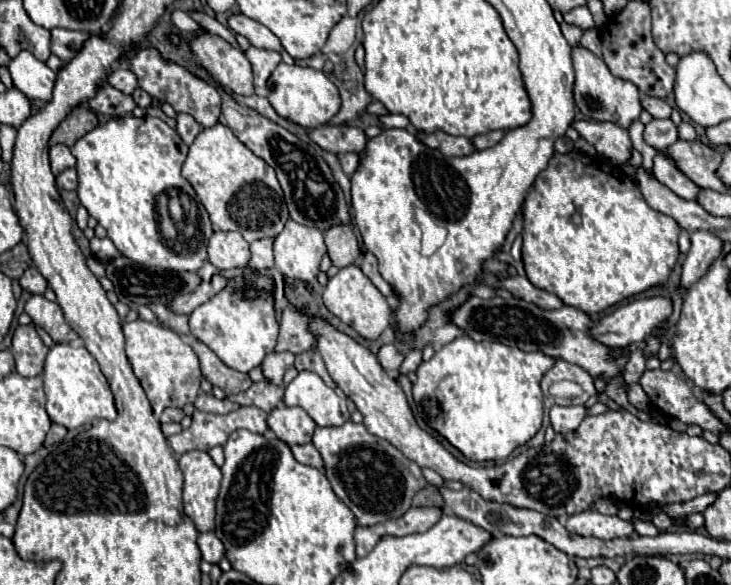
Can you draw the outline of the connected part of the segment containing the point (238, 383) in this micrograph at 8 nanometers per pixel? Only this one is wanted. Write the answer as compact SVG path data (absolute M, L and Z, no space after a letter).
M191 340L191 346L193 346L193 350L195 350L197 356L199 356L203 376L205 376L211 384L223 388L225 394L245 392L245 390L253 384L247 374L241 374L241 372L235 372L235 370L227 368L203 342Z

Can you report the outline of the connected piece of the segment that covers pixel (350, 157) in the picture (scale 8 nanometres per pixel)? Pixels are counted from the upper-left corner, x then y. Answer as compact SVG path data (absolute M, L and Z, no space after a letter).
M353 152L341 154L341 156L339 156L339 164L341 164L343 172L345 172L347 176L351 176L351 174L357 170L357 164L359 164L359 156L357 156L357 154L353 154Z

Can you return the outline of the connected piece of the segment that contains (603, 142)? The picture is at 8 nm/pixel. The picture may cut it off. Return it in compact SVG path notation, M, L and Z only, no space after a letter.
M573 120L573 128L585 138L603 160L617 166L623 164L631 156L631 140L629 132L611 124L611 122L595 122L595 120Z

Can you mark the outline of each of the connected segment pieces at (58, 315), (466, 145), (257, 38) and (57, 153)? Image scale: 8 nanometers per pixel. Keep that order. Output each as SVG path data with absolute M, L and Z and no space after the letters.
M31 296L25 304L25 312L53 338L53 342L71 342L77 338L77 334L65 322L57 302L47 300L45 296Z
M441 130L433 132L433 134L419 132L417 138L425 146L431 146L431 148L439 150L445 156L471 156L475 152L475 146L473 146L473 142L469 138L465 138L465 136L449 136L449 134L443 134Z
M239 14L239 16L231 16L229 18L229 28L235 30L237 34L243 34L251 46L255 48L265 48L265 50L273 50L273 52L281 52L283 46L279 42L279 38L263 24Z
M57 144L57 146L51 146L49 150L49 160L51 160L51 170L53 174L59 174L63 172L65 168L73 168L75 166L75 158L71 154L71 150L63 144Z

